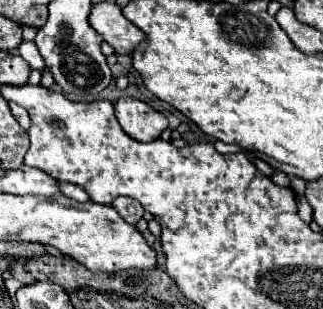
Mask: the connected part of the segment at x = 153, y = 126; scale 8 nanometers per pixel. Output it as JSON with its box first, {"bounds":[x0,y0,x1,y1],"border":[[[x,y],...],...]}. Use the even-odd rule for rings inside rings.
{"bounds":[114,96,168,142],"border":[[[122,96],[116,100],[114,108],[116,108],[116,118],[118,118],[122,130],[138,142],[156,140],[160,136],[160,132],[164,128],[168,128],[166,116],[142,100]]]}

